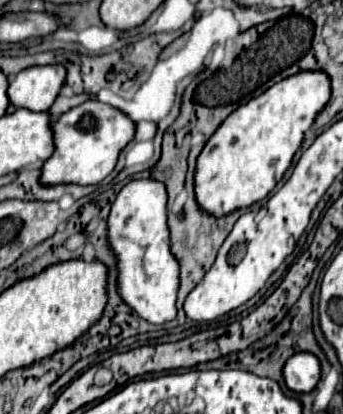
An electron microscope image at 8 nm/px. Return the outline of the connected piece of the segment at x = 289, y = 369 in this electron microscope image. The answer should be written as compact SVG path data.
M294 354L284 366L284 382L292 392L312 392L320 380L320 362L314 354Z

